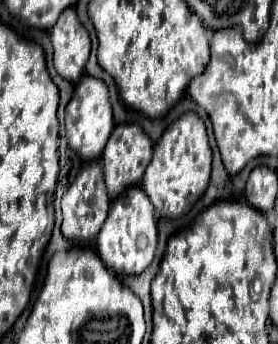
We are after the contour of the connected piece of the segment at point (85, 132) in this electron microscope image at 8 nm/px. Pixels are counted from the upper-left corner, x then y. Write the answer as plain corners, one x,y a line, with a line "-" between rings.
85,74
81,78
81,82
75,86
75,94
73,94
73,98
67,106
67,114
65,114
65,132
67,132
67,142
69,142
71,150
75,150
85,162
99,160
103,154
103,148
111,136
113,126
115,124
113,124
113,112
111,112
111,104
109,104
107,86
103,84
103,80

